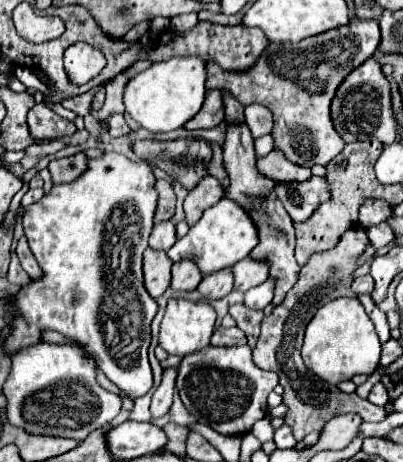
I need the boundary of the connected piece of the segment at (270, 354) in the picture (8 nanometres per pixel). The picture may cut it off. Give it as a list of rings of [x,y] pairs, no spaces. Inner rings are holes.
[[[355,227],[347,231],[347,235],[343,235],[343,239],[339,241],[339,247],[313,255],[309,263],[301,267],[299,281],[287,293],[285,301],[279,307],[275,307],[273,313],[265,317],[261,323],[261,337],[257,339],[253,361],[259,363],[261,369],[275,371],[279,375],[279,385],[283,387],[283,405],[289,407],[287,413],[283,415],[283,421],[293,429],[293,435],[297,441],[301,441],[311,431],[321,431],[323,425],[335,415],[353,411],[353,413],[359,413],[365,421],[373,421],[373,423],[379,423],[387,417],[383,407],[373,405],[367,399],[361,399],[357,393],[349,395],[339,391],[333,385],[327,385],[325,381],[317,381],[301,361],[303,333],[311,317],[317,313],[317,309],[335,297],[353,297],[349,289],[353,281],[351,273],[357,269],[357,255],[363,253],[367,241],[369,239],[363,227]]]

